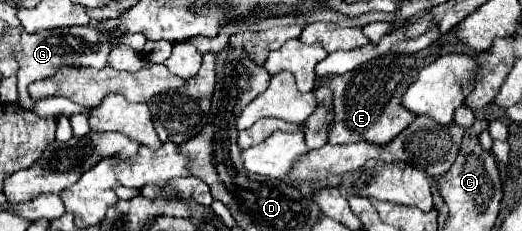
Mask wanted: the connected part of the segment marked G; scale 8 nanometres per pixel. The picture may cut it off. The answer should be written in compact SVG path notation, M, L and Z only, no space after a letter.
M64 27L64 29L44 29L44 31L36 31L36 33L26 33L22 29L20 35L20 55L16 55L18 61L18 91L26 93L26 87L36 81L36 79L46 79L50 75L54 75L62 65L72 65L72 67L104 67L108 53L114 45L124 43L130 45L136 51L144 49L146 37L142 35L130 35L130 37L122 37L118 41L110 41L106 37L102 37L102 33L98 33L94 27Z

